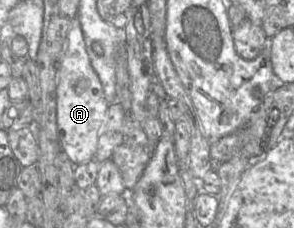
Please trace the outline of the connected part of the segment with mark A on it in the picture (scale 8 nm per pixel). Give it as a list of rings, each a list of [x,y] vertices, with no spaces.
[[[76,17],[72,21],[68,32],[57,85],[57,126],[59,140],[62,150],[75,166],[94,160],[99,140],[99,130],[104,123],[109,105],[105,98],[100,79],[91,65],[82,27],[78,17]]]

